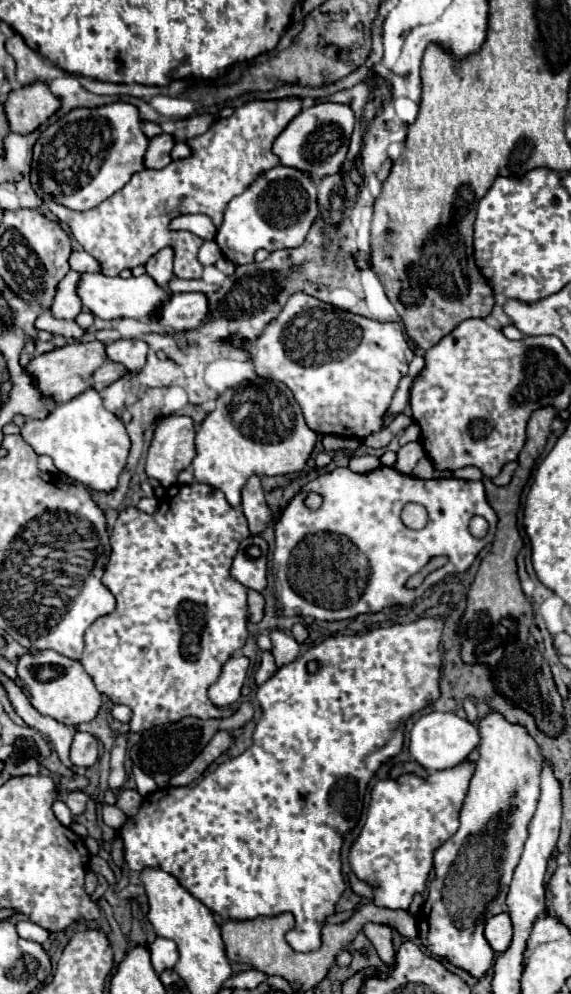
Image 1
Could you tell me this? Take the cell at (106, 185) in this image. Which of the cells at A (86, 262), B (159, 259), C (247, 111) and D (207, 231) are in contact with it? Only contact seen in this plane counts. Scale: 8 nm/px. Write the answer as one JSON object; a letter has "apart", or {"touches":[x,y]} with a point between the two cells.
{"A":"apart","B":"apart","C":{"touches":[101,201]},"D":"apart"}

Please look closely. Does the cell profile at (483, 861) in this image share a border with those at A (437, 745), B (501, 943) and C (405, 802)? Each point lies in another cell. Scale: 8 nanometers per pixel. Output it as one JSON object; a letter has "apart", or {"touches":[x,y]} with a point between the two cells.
{"A":{"touches":[478,733]},"B":{"touches":[485,936]},"C":{"touches":[458,817]}}

